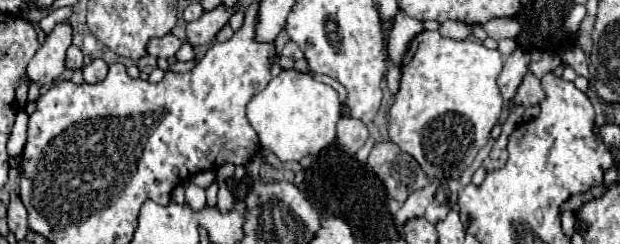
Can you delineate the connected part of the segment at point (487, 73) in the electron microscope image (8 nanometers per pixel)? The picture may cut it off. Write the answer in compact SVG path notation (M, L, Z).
M420 32L410 42L400 66L400 90L390 108L390 140L412 154L428 178L458 178L460 172L472 164L476 152L486 144L490 130L502 114L502 94L496 84L502 66L502 54L498 50L488 50L476 40L448 40L438 32Z

